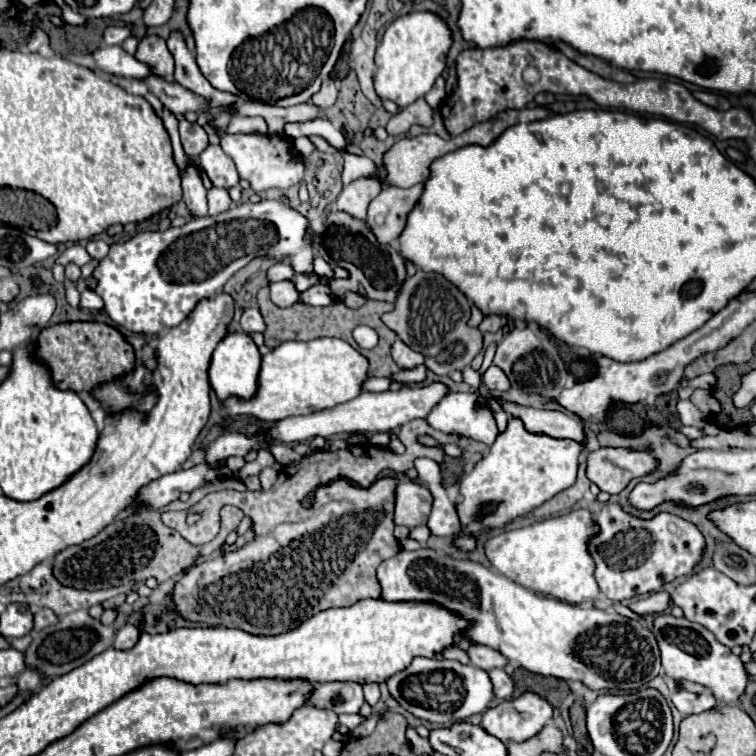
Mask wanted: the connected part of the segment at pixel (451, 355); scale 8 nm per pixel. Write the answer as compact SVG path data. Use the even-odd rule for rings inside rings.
M416 270L414 276L406 278L406 282L402 284L402 290L398 294L396 308L382 316L382 322L392 332L396 332L396 336L406 346L410 346L414 352L420 352L426 358L426 368L432 370L434 374L450 374L452 370L462 370L482 350L482 332L478 328L470 328L468 320L470 320L468 298L452 282L448 282L444 276L432 274L432 272L422 272L422 270Z

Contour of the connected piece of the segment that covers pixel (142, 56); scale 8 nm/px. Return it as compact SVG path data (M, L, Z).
M146 36L140 40L136 50L136 60L144 62L152 74L162 78L172 78L174 60L166 48L166 40L160 36Z

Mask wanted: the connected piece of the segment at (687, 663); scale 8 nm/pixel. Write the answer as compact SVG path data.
M658 614L650 630L658 640L662 670L666 672L666 676L704 684L706 688L712 690L716 700L722 702L738 702L738 696L744 694L744 688L748 684L744 664L740 662L738 656L730 652L730 648L720 644L710 630L686 620L686 616L676 618L672 614Z

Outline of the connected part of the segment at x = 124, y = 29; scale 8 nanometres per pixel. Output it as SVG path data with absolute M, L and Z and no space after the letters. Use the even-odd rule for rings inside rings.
M110 26L110 28L106 28L106 32L104 32L104 40L106 40L106 44L122 44L126 38L130 36L130 28L128 26Z

